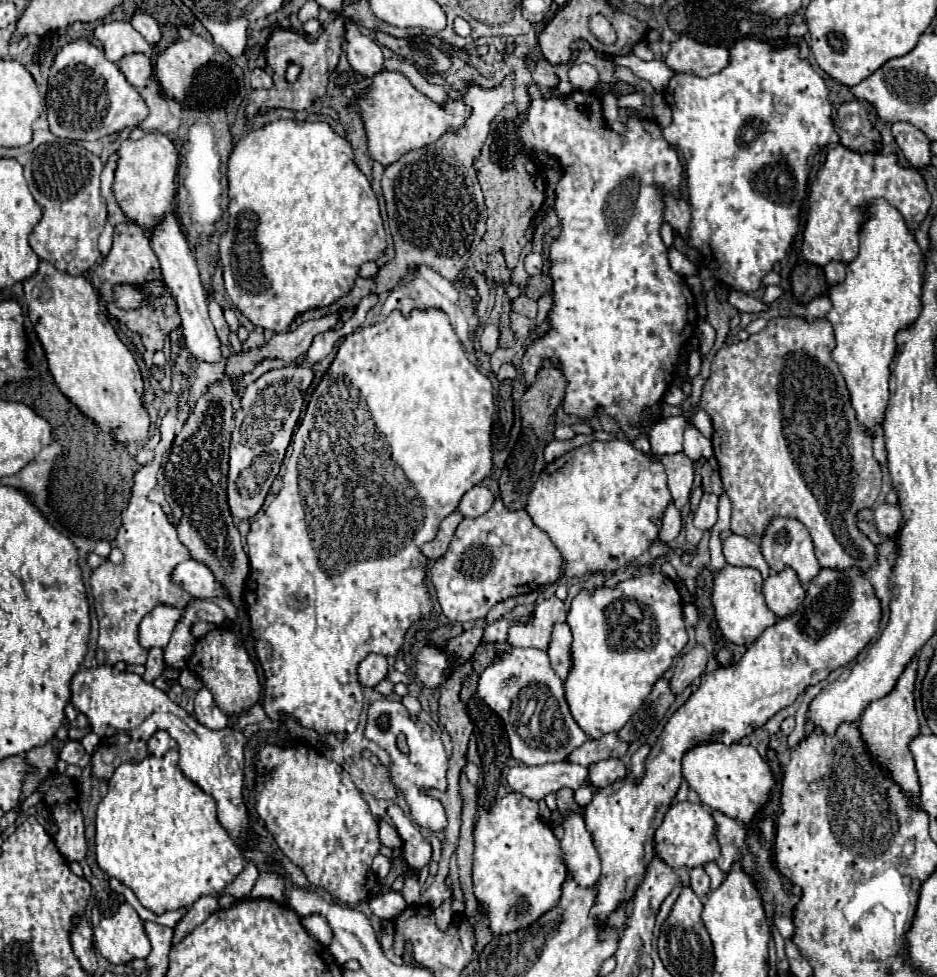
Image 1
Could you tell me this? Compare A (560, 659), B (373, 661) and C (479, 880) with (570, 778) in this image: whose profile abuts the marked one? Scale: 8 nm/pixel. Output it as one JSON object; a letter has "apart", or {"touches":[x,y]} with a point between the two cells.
{"A":"apart","B":"apart","C":{"touches":[524,795]}}

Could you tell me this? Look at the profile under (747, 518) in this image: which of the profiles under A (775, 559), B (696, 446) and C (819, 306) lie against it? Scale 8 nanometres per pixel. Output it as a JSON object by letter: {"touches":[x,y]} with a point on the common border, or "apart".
{"A":{"touches":[806,529]},"B":{"touches":[712,447]},"C":{"touches":[811,320]}}

